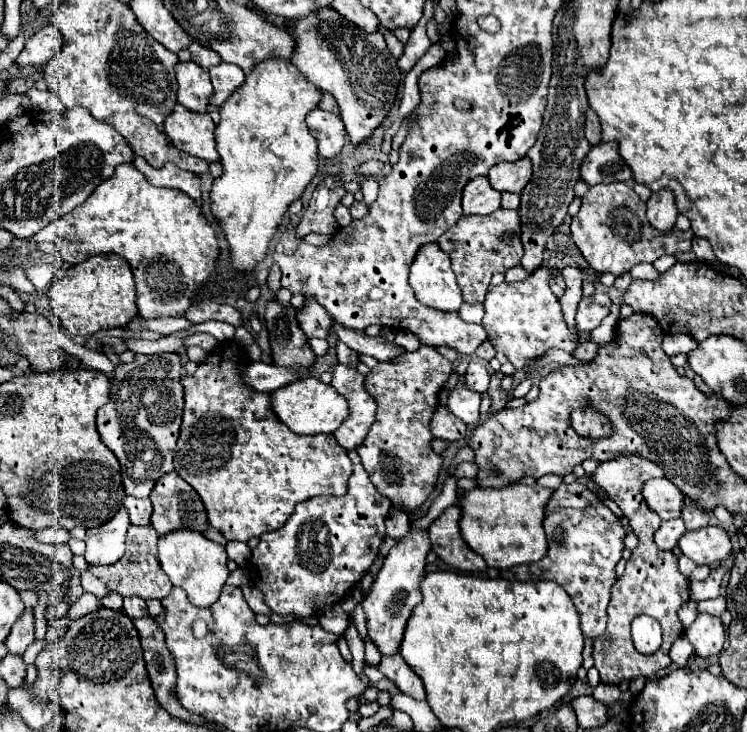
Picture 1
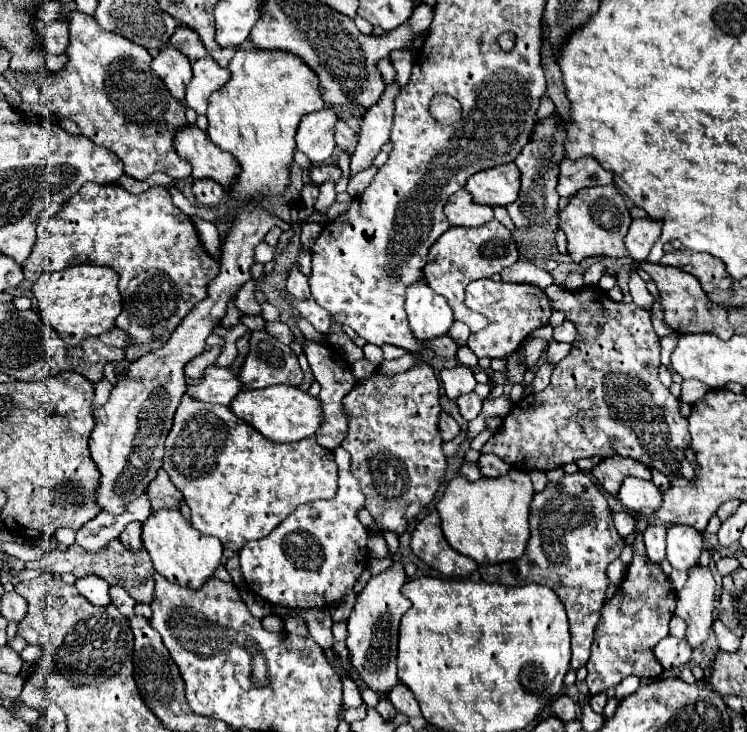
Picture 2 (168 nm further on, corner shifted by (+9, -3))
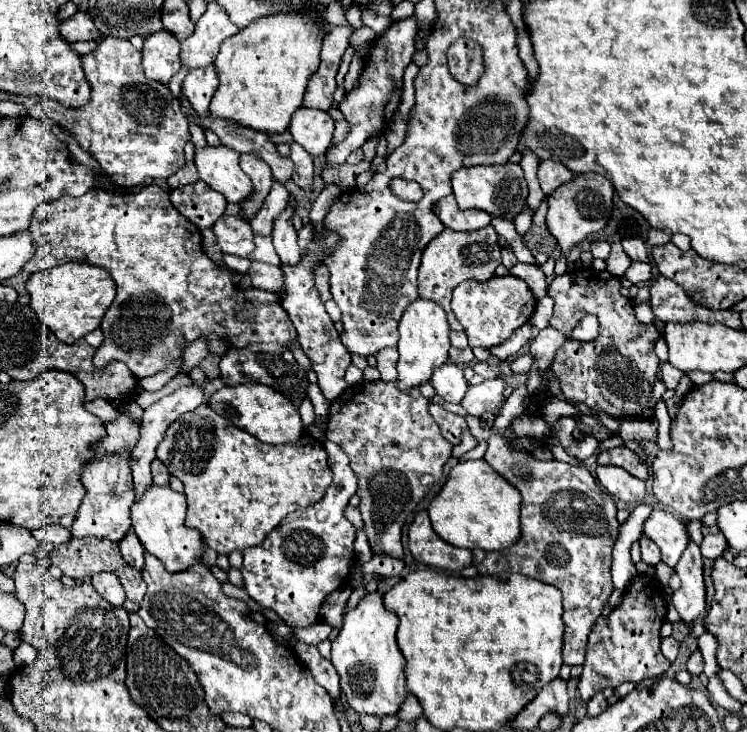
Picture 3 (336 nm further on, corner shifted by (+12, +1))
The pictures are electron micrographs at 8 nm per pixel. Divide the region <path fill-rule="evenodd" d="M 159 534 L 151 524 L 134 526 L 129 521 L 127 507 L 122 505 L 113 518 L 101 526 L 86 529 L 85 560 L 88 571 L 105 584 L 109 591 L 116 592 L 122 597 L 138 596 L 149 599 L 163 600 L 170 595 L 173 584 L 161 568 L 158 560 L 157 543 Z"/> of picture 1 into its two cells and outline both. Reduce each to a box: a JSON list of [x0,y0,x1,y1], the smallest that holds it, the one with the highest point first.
[[84,505,130,566],[88,524,173,601]]

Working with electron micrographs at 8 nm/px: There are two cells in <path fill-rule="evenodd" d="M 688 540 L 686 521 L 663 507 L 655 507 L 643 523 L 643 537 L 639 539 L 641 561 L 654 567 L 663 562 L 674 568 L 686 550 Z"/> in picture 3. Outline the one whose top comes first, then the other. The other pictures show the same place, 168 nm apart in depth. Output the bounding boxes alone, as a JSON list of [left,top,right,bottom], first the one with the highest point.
[[643,507,689,568],[640,535,661,567]]

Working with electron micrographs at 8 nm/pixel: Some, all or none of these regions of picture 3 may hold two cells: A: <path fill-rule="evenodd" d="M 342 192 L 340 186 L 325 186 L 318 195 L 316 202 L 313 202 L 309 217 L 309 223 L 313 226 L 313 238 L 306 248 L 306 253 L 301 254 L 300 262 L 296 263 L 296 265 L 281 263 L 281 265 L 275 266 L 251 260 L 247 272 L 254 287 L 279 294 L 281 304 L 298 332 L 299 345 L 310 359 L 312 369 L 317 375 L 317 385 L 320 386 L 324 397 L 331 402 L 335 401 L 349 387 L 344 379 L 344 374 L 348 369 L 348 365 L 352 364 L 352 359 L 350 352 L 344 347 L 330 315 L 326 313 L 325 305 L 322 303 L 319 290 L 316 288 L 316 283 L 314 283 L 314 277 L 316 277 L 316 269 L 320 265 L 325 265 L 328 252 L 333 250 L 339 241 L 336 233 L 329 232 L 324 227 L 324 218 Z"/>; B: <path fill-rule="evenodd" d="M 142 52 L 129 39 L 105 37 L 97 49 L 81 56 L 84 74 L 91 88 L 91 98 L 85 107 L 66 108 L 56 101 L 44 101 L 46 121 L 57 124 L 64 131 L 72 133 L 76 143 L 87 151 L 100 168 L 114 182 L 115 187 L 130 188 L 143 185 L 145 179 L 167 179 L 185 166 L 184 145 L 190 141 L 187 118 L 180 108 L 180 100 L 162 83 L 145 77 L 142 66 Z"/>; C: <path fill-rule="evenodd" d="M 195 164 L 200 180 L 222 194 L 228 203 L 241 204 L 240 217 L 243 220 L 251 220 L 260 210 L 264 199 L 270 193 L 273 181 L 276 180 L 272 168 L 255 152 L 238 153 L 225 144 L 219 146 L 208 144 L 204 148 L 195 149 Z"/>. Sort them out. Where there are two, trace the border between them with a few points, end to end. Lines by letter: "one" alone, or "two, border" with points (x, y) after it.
A: two, border (279, 266), (282, 275), (281, 296)
B: one
C: two, border (241, 153), (238, 158), (239, 167), (251, 180), (252, 193), (240, 203)

